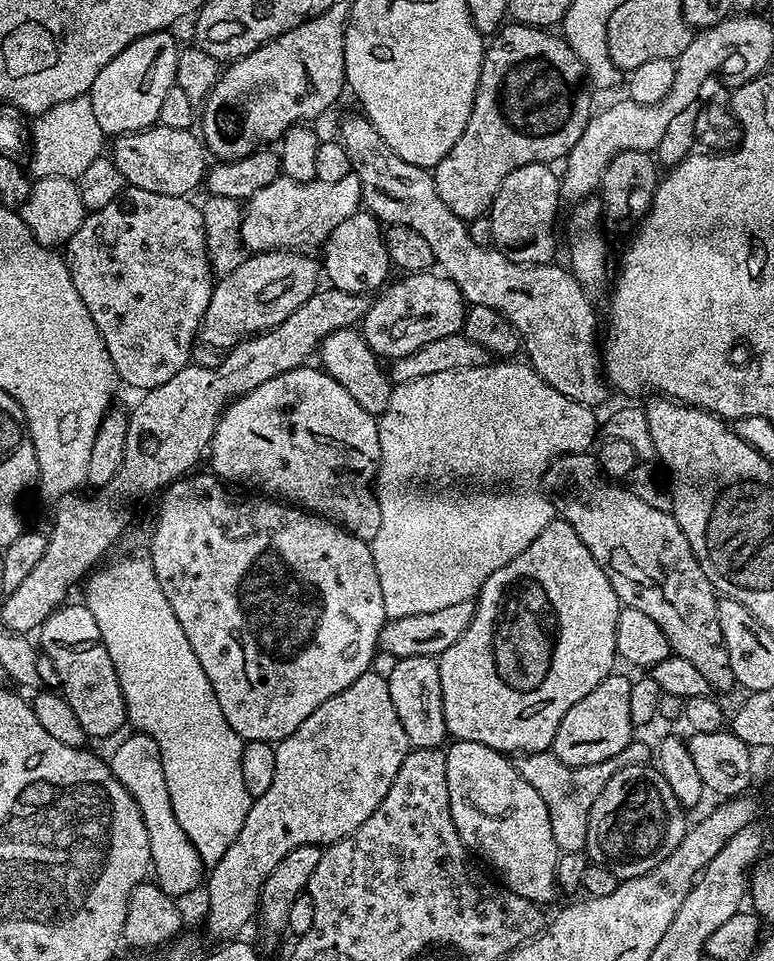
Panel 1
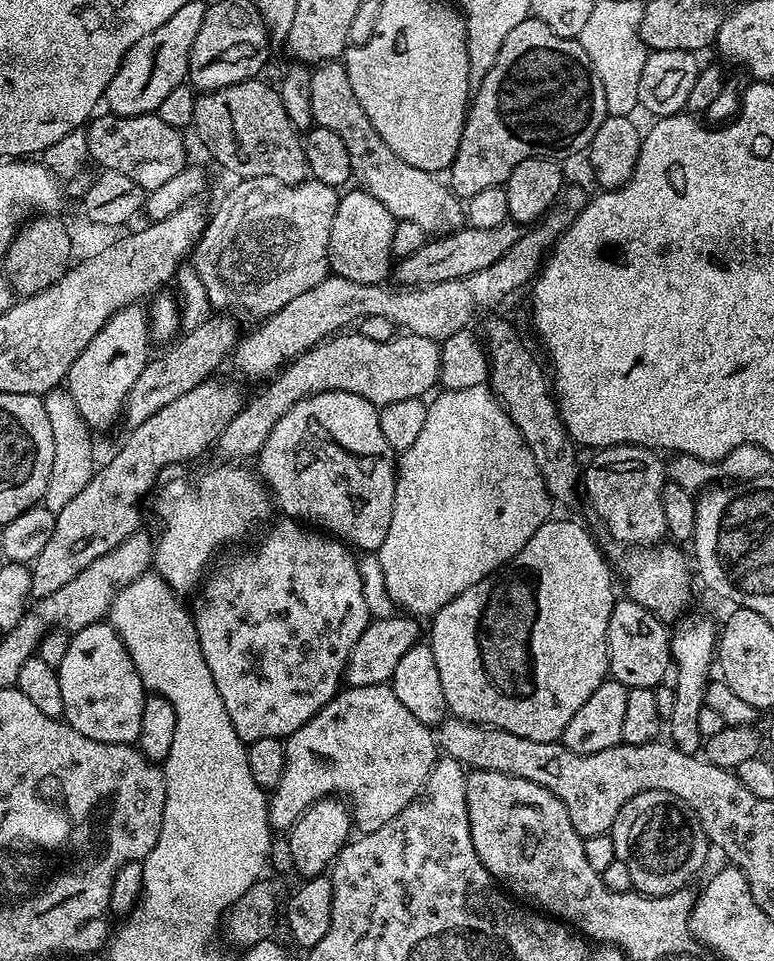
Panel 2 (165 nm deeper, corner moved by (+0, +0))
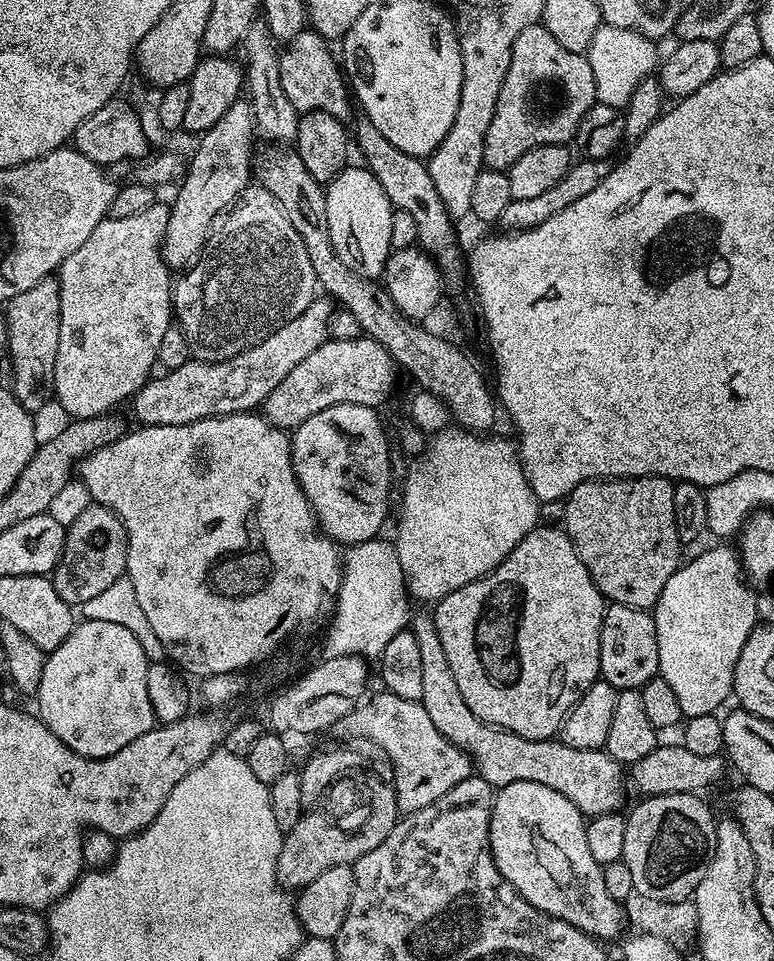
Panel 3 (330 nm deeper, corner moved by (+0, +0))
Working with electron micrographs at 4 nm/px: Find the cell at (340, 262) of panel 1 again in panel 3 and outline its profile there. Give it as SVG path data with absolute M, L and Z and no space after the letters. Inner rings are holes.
M345 166L333 180L328 181L324 193L326 222L330 242L338 258L358 275L371 278L383 277L384 267L394 249L390 242L390 218L394 211L382 182L367 168Z

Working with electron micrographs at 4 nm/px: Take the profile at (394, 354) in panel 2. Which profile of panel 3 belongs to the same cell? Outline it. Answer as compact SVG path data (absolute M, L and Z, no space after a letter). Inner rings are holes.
M327 339L308 357L302 359L278 386L267 396L262 405L263 415L276 428L295 430L306 418L339 404L357 404L379 409L388 400L396 384L398 365L378 342Z

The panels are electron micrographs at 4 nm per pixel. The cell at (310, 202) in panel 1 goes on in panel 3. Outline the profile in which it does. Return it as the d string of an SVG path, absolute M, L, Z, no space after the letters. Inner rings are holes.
M249 186L237 200L232 203L224 215L220 216L212 224L212 232L208 235L208 240L204 244L204 251L201 252L199 260L192 265L191 269L183 273L181 280L177 279L174 284L174 320L180 329L180 333L186 338L190 346L192 356L198 360L205 360L213 364L234 358L242 354L248 348L253 348L258 342L265 340L274 330L278 330L286 322L298 317L317 295L318 283L316 280L314 267L311 266L310 257L306 254L306 246L303 245L302 238L295 230L291 222L284 216L284 211L280 209L280 203L265 188L259 186Z

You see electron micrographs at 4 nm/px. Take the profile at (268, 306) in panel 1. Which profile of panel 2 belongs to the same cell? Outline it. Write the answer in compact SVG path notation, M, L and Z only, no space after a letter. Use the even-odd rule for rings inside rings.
M212 314L197 329L184 332L161 360L149 359L142 374L138 374L134 386L130 386L130 394L126 394L124 399L122 420L123 423L128 423L129 429L137 428L142 422L146 422L146 418L150 418L150 414L156 414L158 410L162 410L162 406L174 402L174 398L182 398L182 394L194 390L194 386L215 373L212 371L223 362L224 355L227 352L229 355L238 343L236 324L232 318L228 314Z

